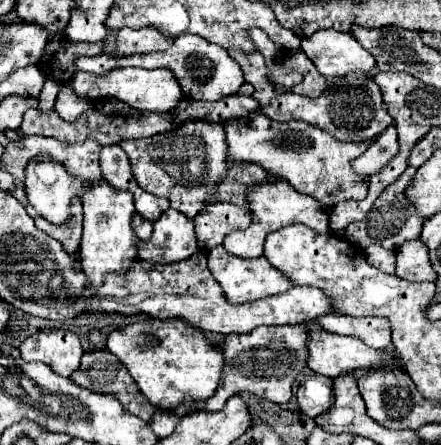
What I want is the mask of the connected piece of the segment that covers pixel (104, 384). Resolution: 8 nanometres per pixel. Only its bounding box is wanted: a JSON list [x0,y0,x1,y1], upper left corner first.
[70,349,156,423]

